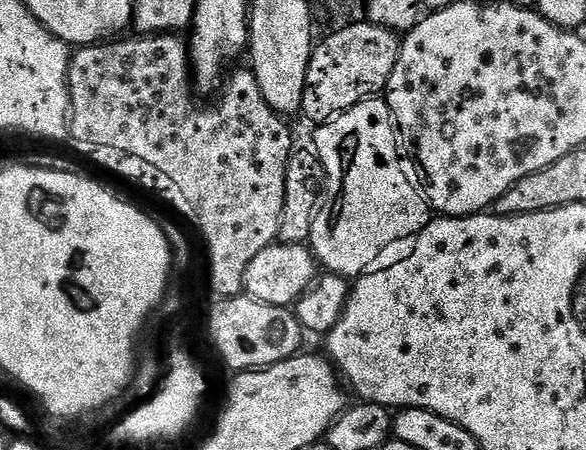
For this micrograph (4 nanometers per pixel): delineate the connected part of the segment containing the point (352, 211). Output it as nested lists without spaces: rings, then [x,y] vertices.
[[[384,97],[368,98],[355,108],[318,125],[316,130],[317,135],[314,136],[312,145],[321,158],[323,168],[327,168],[329,196],[327,208],[319,212],[311,228],[307,245],[313,251],[313,257],[328,273],[338,274],[341,278],[357,278],[377,264],[377,257],[388,246],[420,234],[423,227],[431,221],[431,207],[401,167],[401,154],[397,151],[399,131]]]

